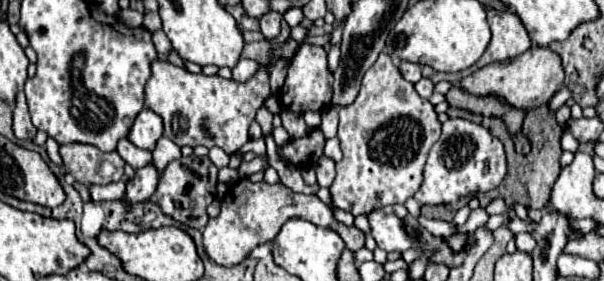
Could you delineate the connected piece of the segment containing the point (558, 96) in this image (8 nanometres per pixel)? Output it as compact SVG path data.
M562 88L560 92L556 92L556 94L554 94L554 98L552 98L552 100L550 100L550 104L548 104L550 112L556 112L562 104L566 104L566 100L568 100L570 96L572 96L572 94L570 94L570 90L568 90L568 88Z

